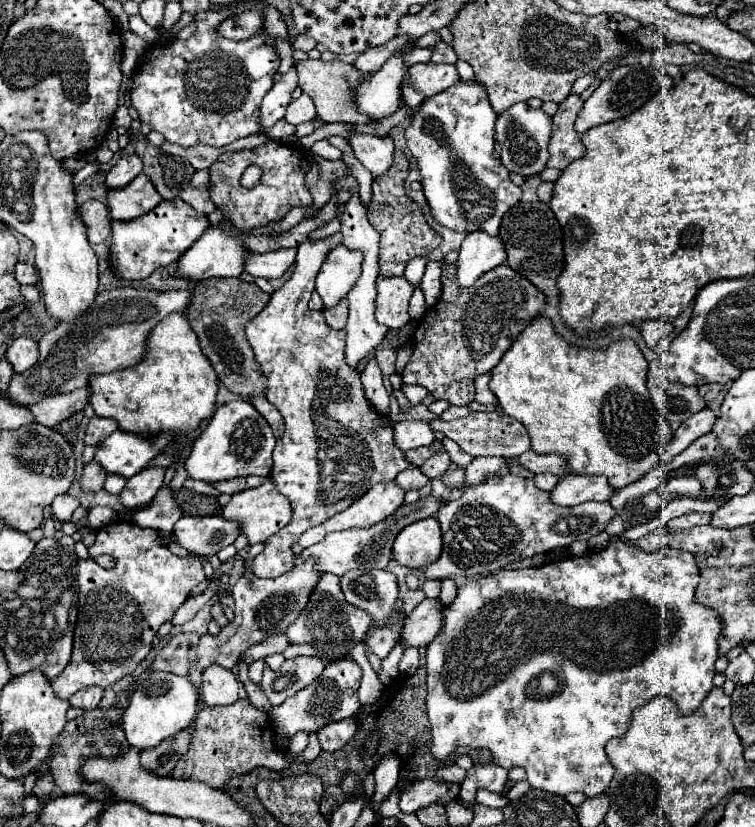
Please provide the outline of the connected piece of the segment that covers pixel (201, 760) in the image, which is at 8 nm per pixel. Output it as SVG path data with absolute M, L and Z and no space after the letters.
M239 699L227 707L205 707L197 715L191 747L175 765L171 777L201 781L209 787L223 789L229 779L247 775L259 767L281 771L289 767L289 761L285 759L285 751L277 751L275 747L275 731L267 719L267 713L255 709L249 701Z

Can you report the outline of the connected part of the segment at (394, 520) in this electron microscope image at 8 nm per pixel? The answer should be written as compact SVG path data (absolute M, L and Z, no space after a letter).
M427 495L423 499L417 499L411 505L403 503L401 509L397 509L397 513L393 513L393 517L387 517L385 521L379 521L377 525L369 525L367 529L345 529L345 531L329 533L321 543L307 547L301 555L297 555L295 565L301 565L305 559L315 557L319 571L333 573L333 575L339 575L339 577L343 573L347 573L349 569L387 569L387 565L391 561L393 541L401 533L401 529L405 529L407 525L411 525L419 519L433 517L443 505L445 505L443 499L439 499L435 495Z

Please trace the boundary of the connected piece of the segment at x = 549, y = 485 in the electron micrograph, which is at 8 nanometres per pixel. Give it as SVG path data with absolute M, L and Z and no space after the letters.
M541 473L541 475L535 475L535 485L539 487L539 489L545 489L545 491L551 491L555 485L557 485L557 481L559 481L559 477L557 475L549 475L549 473Z

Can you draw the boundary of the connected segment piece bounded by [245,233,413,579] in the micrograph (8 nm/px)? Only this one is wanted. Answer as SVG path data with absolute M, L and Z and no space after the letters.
M341 233L325 237L321 241L303 241L297 249L295 271L285 281L281 289L277 289L267 307L253 317L245 325L247 341L255 353L255 361L259 363L263 375L267 377L267 391L265 397L277 407L277 411L285 419L285 433L275 445L273 451L273 471L271 477L277 489L291 501L293 505L293 519L281 531L265 541L265 549L253 559L253 572L260 578L277 578L293 567L293 545L309 527L325 523L335 513L347 509L355 499L365 495L375 483L391 481L407 467L413 467L405 461L403 451L397 449L393 441L393 427L387 425L385 429L379 427L379 415L367 403L363 395L363 385L359 373L345 365L345 329L331 331L325 323L323 315L313 315L307 309L307 301L315 289L315 277L321 269L331 247L341 243Z

